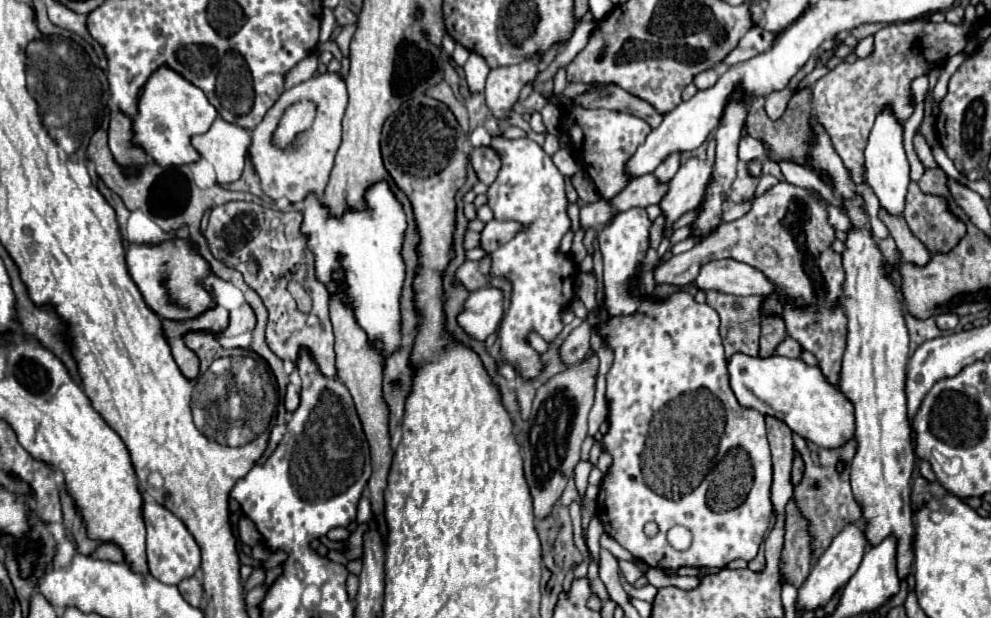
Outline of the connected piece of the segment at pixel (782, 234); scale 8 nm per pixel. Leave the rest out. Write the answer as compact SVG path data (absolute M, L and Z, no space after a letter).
M780 181L776 187L752 201L752 209L732 221L720 225L694 249L674 255L666 263L656 265L656 285L690 285L702 265L714 259L736 259L760 269L782 293L796 299L796 305L784 307L786 331L806 351L814 353L820 361L822 373L830 383L838 385L842 355L846 349L846 315L842 309L842 255L832 249L836 239L834 227L828 221L826 201L816 197L812 189L802 189L792 183Z

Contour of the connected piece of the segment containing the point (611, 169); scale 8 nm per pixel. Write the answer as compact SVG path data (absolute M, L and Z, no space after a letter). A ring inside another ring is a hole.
M574 105L566 113L564 127L572 139L574 151L578 155L584 173L592 179L598 193L606 199L612 199L628 185L630 179L624 173L624 165L634 155L636 147L652 131L652 127L640 117L620 111L610 111L610 109L584 109L578 105Z

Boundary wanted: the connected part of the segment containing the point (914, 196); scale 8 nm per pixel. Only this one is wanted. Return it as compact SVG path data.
M914 181L906 195L906 221L912 233L932 253L952 249L966 233L964 223L948 211L946 199L938 195L924 195Z

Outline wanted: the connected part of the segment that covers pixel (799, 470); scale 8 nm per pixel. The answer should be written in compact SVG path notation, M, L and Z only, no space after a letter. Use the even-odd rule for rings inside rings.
M794 453L794 461L792 461L792 473L790 473L790 483L798 485L802 481L804 475L804 461L800 457L800 453Z

